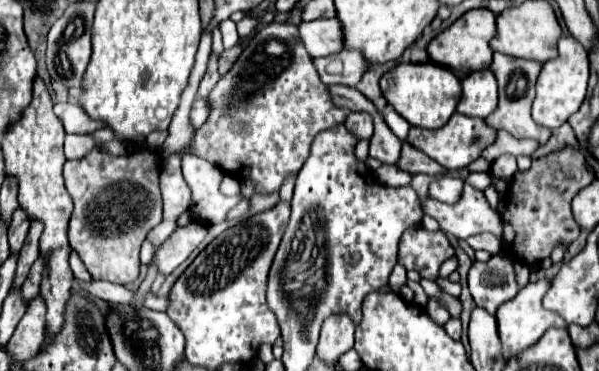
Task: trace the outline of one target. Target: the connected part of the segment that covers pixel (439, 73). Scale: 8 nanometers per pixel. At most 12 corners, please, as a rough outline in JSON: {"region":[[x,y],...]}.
{"region":[[399,63],[381,91],[413,127],[455,113],[459,79],[435,63]]}

